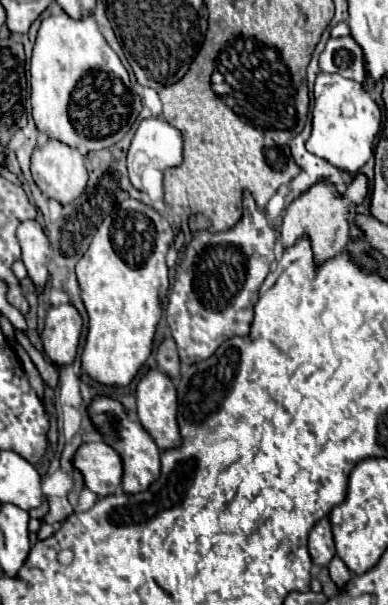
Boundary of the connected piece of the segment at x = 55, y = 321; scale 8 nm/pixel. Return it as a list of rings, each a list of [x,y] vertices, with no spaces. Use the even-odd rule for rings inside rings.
[[[61,304],[51,308],[45,318],[45,328],[41,334],[45,358],[55,366],[67,366],[77,354],[79,334],[83,320],[71,304]]]

